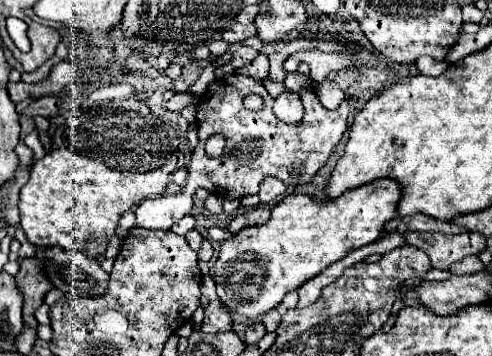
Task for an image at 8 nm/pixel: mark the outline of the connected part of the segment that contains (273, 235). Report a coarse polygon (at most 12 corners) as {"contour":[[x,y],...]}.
{"contour":[[402,186],[290,194],[224,240],[218,298],[258,316],[380,238]]}

